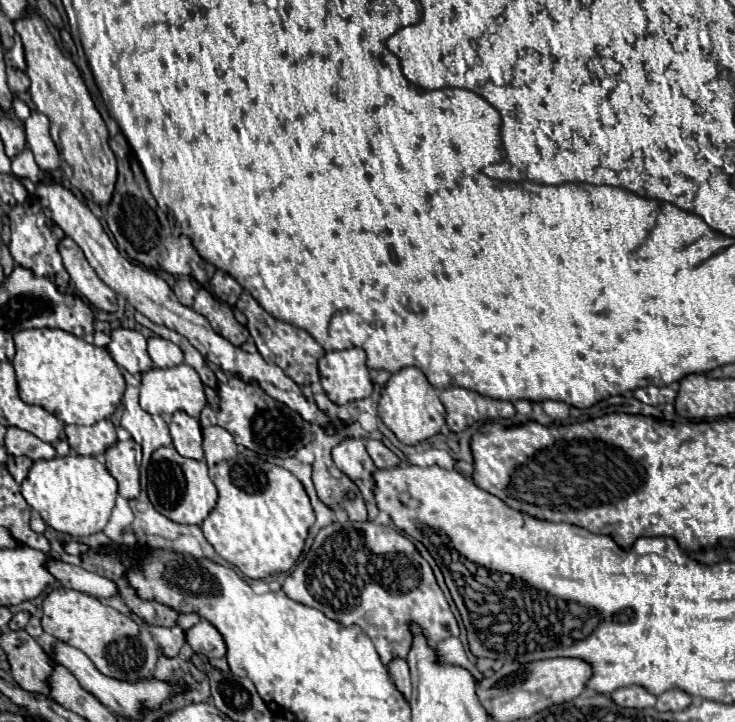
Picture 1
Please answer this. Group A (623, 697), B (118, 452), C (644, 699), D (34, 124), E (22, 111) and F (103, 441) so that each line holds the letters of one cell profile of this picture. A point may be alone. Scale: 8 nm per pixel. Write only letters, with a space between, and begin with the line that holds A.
A C
B
D
E
F

